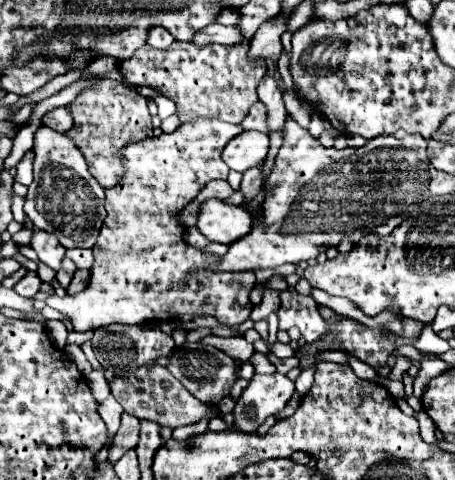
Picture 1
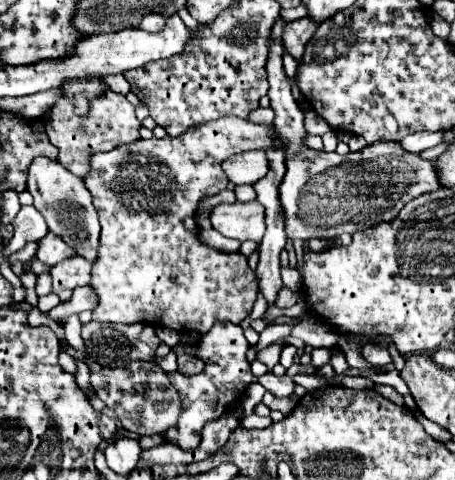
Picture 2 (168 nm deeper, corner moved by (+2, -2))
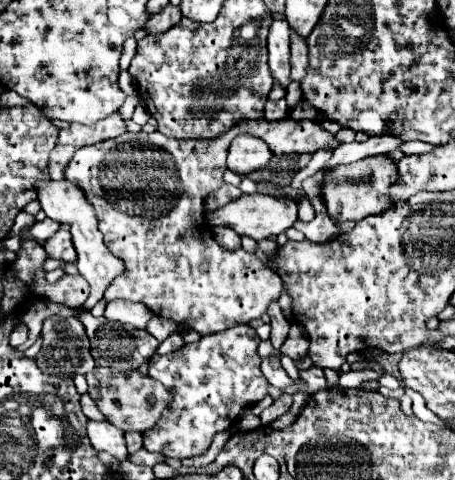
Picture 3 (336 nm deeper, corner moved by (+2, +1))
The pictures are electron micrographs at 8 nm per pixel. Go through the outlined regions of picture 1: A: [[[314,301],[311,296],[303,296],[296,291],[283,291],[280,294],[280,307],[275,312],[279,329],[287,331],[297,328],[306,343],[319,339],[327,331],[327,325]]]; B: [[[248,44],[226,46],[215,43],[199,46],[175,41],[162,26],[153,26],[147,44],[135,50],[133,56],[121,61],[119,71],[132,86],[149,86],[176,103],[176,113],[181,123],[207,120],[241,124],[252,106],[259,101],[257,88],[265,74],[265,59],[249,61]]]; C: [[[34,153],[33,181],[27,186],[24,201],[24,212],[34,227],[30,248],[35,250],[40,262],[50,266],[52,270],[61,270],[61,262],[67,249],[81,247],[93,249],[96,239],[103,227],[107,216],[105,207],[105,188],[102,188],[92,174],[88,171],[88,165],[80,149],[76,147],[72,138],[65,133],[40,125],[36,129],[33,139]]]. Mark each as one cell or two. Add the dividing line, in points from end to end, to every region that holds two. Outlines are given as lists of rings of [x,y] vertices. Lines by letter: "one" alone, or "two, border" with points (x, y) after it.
A: one
B: two, border (174, 40), (165, 48), (157, 48), (147, 44)
C: two, border (34, 229), (43, 229), (51, 233), (66, 249)

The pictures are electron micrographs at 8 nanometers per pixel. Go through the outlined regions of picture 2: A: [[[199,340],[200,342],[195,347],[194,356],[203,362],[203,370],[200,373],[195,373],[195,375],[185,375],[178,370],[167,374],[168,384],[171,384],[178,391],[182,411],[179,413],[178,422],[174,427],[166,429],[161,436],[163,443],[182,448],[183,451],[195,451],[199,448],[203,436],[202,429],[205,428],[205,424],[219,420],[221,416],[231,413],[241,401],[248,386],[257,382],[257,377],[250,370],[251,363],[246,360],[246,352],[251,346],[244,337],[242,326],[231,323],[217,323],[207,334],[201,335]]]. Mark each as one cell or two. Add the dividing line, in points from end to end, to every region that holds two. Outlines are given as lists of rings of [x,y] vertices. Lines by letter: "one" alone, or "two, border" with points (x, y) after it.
A: one

